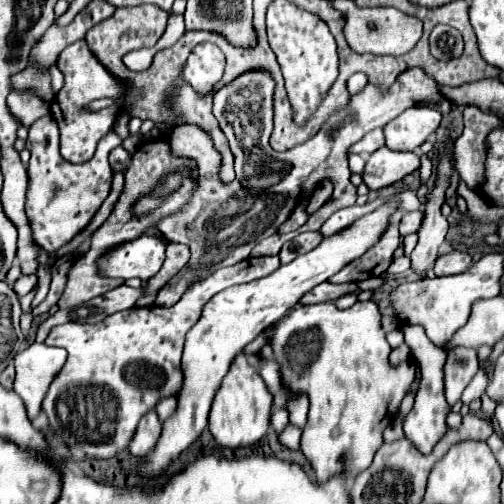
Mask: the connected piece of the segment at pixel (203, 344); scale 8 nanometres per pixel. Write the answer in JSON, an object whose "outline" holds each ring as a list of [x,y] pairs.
{"outline":[[[380,207],[374,213],[366,215],[364,219],[358,219],[352,227],[348,227],[348,231],[342,231],[332,239],[324,239],[316,249],[296,257],[288,265],[278,267],[268,277],[250,281],[246,285],[228,287],[216,293],[204,305],[200,319],[186,335],[184,357],[182,357],[184,385],[178,395],[178,411],[164,423],[160,443],[152,453],[146,455],[146,463],[140,467],[140,475],[144,477],[160,475],[170,461],[174,461],[184,449],[188,449],[198,439],[198,435],[208,425],[212,399],[224,375],[228,373],[234,357],[242,353],[244,347],[252,343],[268,325],[272,325],[276,319],[286,315],[294,305],[298,305],[298,299],[306,291],[310,291],[322,281],[328,281],[336,271],[348,265],[348,261],[364,255],[364,251],[368,251],[368,247],[372,247],[372,243],[376,243],[376,239],[380,239],[380,235],[384,233],[390,213],[392,207]]]}

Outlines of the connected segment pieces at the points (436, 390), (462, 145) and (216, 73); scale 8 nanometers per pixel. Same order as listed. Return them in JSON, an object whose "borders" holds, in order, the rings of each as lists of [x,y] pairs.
{"borders":[[[[404,327],[402,329],[408,347],[412,349],[412,357],[414,363],[420,367],[422,379],[420,379],[420,389],[416,393],[416,401],[412,411],[404,417],[402,429],[404,429],[405,437],[412,441],[412,445],[424,453],[430,455],[430,451],[434,449],[434,445],[446,435],[448,425],[446,425],[446,415],[450,413],[450,405],[446,403],[444,397],[444,363],[446,363],[446,351],[442,351],[440,347],[436,347],[432,341],[426,339],[422,327]]],[[[482,109],[464,111],[464,137],[456,139],[456,169],[470,189],[480,189],[484,179],[484,139],[496,127],[496,115]]],[[[210,43],[194,47],[186,65],[182,69],[182,79],[200,96],[212,92],[215,83],[222,79],[224,71],[224,53]]]]}

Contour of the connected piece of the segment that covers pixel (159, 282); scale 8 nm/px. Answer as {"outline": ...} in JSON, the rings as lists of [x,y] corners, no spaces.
{"outline":[[[168,243],[168,249],[166,249],[166,261],[162,265],[162,269],[158,271],[156,277],[148,279],[146,285],[150,285],[148,293],[138,301],[138,305],[152,305],[154,303],[154,297],[156,297],[156,291],[172,277],[176,275],[176,271],[180,271],[180,267],[184,267],[188,263],[188,257],[190,257],[190,251],[184,247],[184,245],[174,245],[174,243]]]}

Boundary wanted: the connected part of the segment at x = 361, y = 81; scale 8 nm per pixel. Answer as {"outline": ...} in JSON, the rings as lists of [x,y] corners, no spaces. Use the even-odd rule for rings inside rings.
{"outline":[[[354,73],[354,75],[348,79],[348,91],[350,91],[350,95],[360,93],[360,89],[366,87],[366,83],[368,83],[368,79],[366,79],[364,73]]]}

